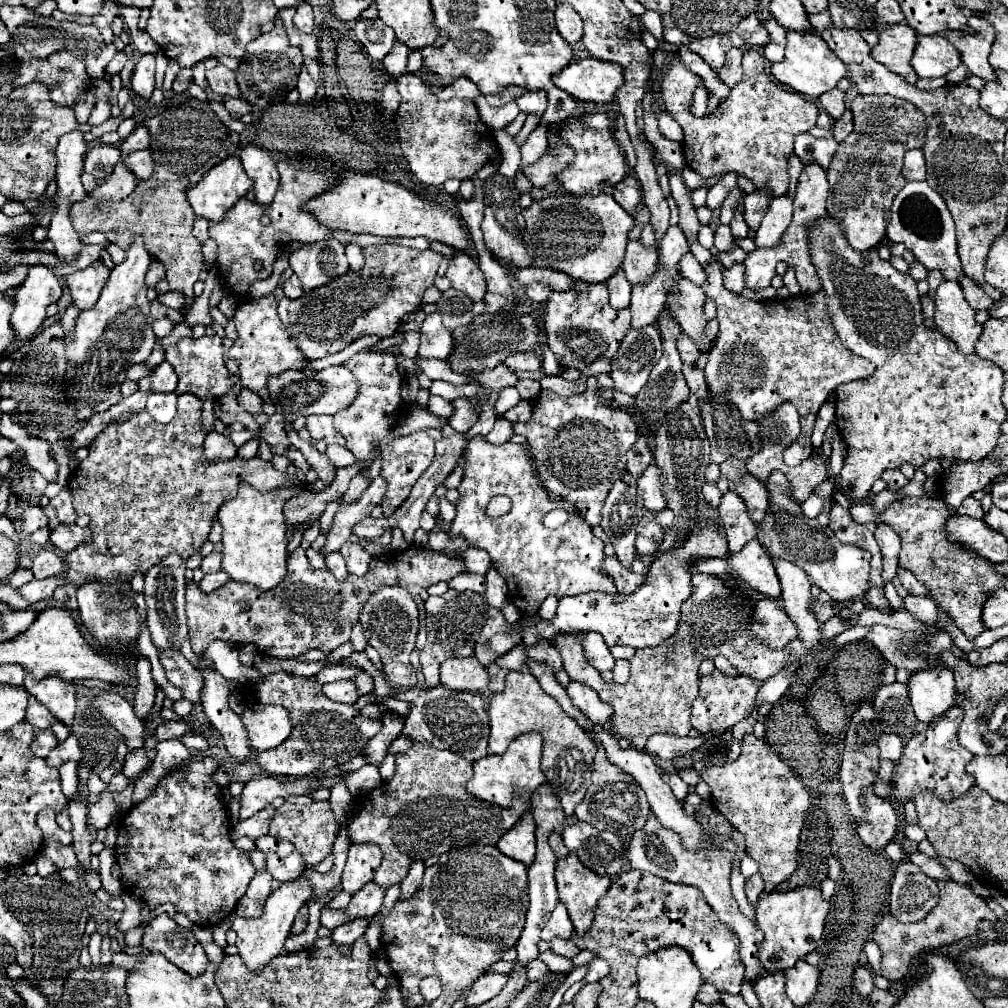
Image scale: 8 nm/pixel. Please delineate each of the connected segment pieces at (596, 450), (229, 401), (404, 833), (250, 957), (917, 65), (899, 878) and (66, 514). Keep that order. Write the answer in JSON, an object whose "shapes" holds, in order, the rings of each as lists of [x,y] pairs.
{"shapes":[[[[588,378],[588,390],[570,398],[542,390],[534,404],[532,418],[514,424],[514,434],[528,438],[532,464],[542,486],[572,502],[590,526],[600,524],[608,490],[612,482],[626,472],[626,452],[636,442],[632,416],[624,408],[604,406],[596,396],[596,388],[596,378]]],[[[238,381],[224,396],[220,396],[214,403],[214,413],[224,424],[230,425],[232,422],[242,422],[248,430],[258,432],[260,426],[254,422],[252,414],[246,412],[238,404],[237,395],[242,389],[242,385]]],[[[412,744],[408,752],[396,756],[396,776],[364,796],[362,808],[350,822],[350,840],[354,844],[378,844],[384,854],[374,876],[378,886],[388,890],[400,884],[400,878],[404,878],[416,858],[426,860],[466,844],[496,844],[530,810],[530,802],[522,802],[520,798],[514,798],[510,808],[500,808],[470,796],[466,792],[470,778],[472,764],[468,760],[448,750],[432,748],[430,744]]],[[[302,876],[298,880],[290,880],[284,882],[278,890],[274,890],[270,894],[270,898],[266,900],[266,908],[264,914],[256,920],[244,920],[240,916],[234,916],[232,920],[232,930],[236,932],[238,940],[236,940],[236,948],[240,958],[244,960],[246,968],[252,972],[260,972],[264,970],[264,966],[268,966],[268,962],[272,958],[276,958],[286,942],[286,938],[290,936],[290,928],[294,922],[294,916],[298,914],[298,910],[312,898],[312,884]]],[[[932,34],[918,36],[910,64],[920,78],[938,78],[960,66],[962,60],[958,50],[944,36]]],[[[912,862],[898,864],[892,890],[890,914],[898,922],[918,922],[938,904],[938,884]]],[[[64,488],[58,496],[52,498],[50,506],[56,510],[60,522],[64,522],[64,524],[74,524],[76,512],[74,512],[74,508],[72,508],[72,498],[70,498],[70,494],[68,494],[66,488]]]]}

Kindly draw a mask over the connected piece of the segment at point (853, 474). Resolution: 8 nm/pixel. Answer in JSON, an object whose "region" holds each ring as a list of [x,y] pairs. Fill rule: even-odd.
{"region":[[[824,216],[816,222],[808,222],[808,246],[810,260],[820,276],[822,290],[826,292],[826,306],[834,330],[840,342],[854,354],[874,362],[876,370],[868,380],[854,380],[836,388],[836,426],[846,444],[846,458],[838,476],[840,490],[850,500],[862,500],[870,494],[872,484],[884,470],[912,464],[920,468],[932,458],[948,460],[980,460],[996,446],[1000,426],[1006,420],[1006,408],[1002,404],[1002,370],[976,354],[958,354],[956,344],[924,326],[920,308],[920,296],[916,280],[910,274],[902,274],[888,260],[880,260],[878,252],[856,252],[844,238],[844,226],[832,216]]]}

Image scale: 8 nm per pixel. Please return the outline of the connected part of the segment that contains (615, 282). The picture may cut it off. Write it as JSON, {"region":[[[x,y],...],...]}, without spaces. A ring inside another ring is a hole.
{"region":[[[618,270],[616,274],[612,274],[612,278],[606,280],[608,284],[608,292],[610,292],[610,304],[616,310],[628,308],[630,306],[630,290],[632,286],[628,286],[628,280],[624,278],[624,272]]]}

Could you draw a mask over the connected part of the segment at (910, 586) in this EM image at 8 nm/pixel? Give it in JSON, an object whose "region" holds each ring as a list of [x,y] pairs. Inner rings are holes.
{"region":[[[898,566],[898,578],[900,578],[902,586],[904,586],[910,594],[926,594],[926,596],[930,596],[928,588],[922,586],[922,584],[920,584],[908,570],[904,570],[904,568],[900,568],[900,566]]]}

